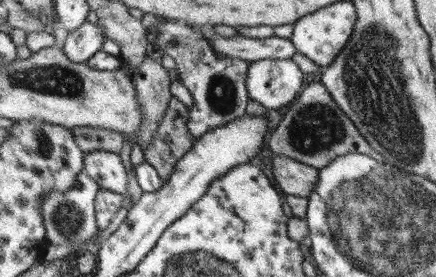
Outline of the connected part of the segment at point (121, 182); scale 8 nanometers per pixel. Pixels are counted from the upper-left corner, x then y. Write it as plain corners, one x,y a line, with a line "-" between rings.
93,151
84,154
83,171
95,180
103,190
125,195
127,191
127,171
117,153

